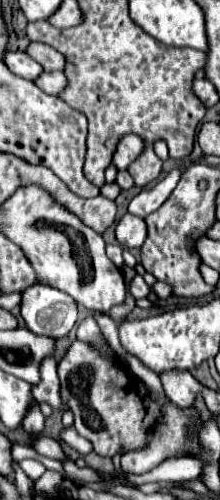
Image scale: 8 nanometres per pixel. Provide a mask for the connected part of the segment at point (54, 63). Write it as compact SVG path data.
M29 43L29 47L25 49L25 53L35 59L45 71L63 71L63 65L65 65L65 57L55 51L53 47L45 45L45 43Z

